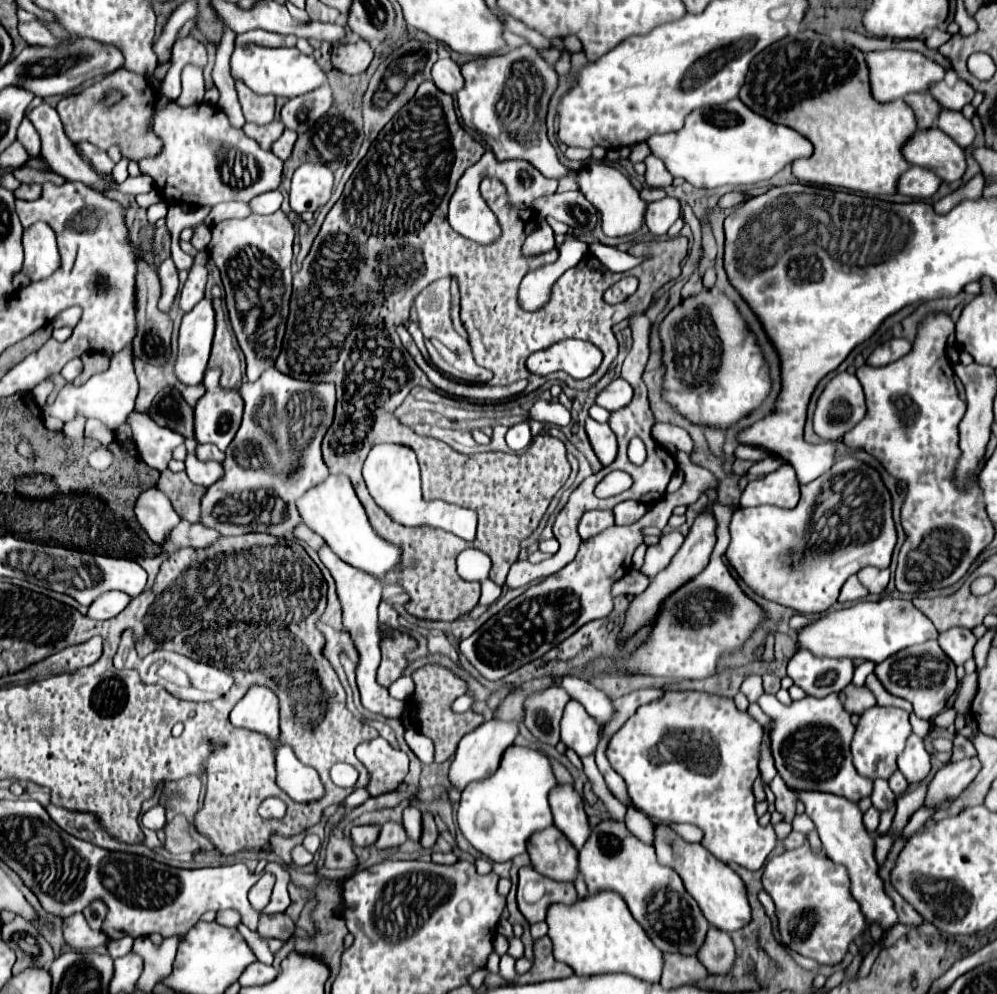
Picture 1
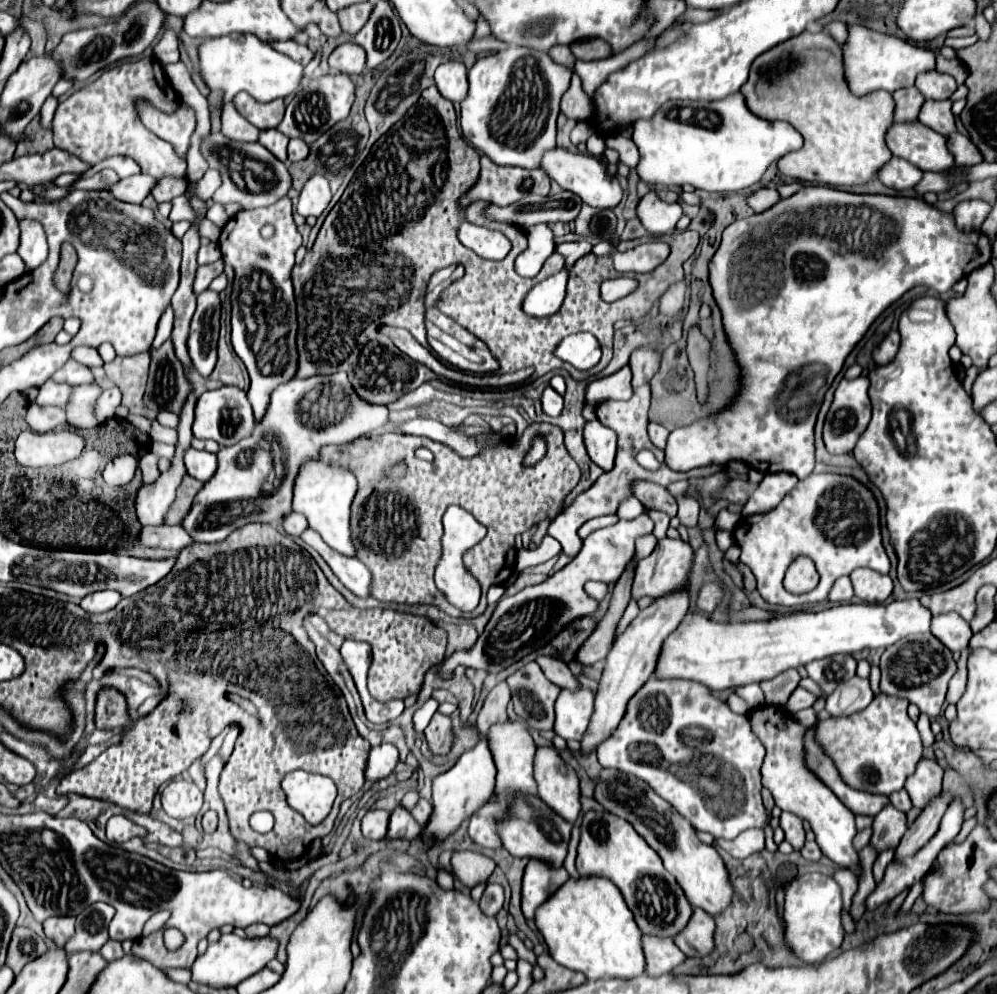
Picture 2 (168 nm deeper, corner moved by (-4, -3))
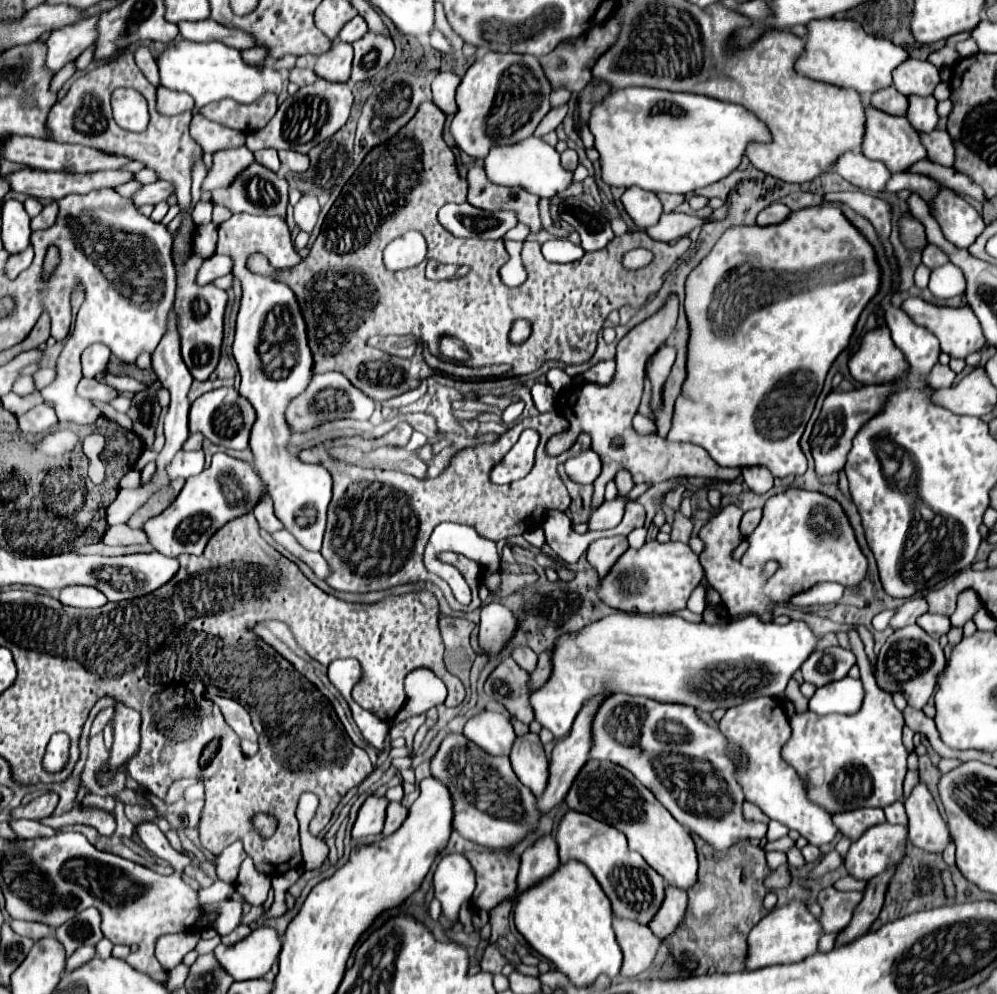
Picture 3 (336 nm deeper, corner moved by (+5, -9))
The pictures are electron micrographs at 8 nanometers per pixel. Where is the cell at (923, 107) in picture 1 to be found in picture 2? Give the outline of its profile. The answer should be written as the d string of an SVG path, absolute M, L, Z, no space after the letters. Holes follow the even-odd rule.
M917 87L899 89L893 93L893 99L895 99L895 123L917 121L921 105L925 103L925 97Z

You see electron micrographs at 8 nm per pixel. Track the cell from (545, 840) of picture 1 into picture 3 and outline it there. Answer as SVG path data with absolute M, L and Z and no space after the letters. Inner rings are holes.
M448 733L438 751L430 759L430 775L440 779L452 791L454 823L452 829L464 839L474 841L486 849L498 851L524 841L532 835L540 823L536 809L536 797L528 787L520 783L510 767L508 759L496 759L486 751L480 751L476 743L462 733Z

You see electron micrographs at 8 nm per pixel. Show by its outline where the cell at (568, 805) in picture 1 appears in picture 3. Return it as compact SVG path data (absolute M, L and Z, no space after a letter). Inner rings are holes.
M534 733L518 735L510 751L510 761L518 779L530 787L534 795L540 795L548 783L548 759L540 737Z

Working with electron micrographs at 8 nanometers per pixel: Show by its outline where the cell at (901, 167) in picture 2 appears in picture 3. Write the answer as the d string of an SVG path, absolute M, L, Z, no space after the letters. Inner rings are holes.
M862 153L842 155L842 159L836 161L836 167L832 167L832 171L868 193L884 191L884 185L892 175L884 163L866 159Z

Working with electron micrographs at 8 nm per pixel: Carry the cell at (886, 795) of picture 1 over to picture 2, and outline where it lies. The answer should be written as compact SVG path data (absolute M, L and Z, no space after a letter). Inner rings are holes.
M885 805L885 807L875 815L871 845L873 845L877 851L889 849L889 847L897 847L905 831L907 831L905 813L901 813L901 811L895 809L893 805Z

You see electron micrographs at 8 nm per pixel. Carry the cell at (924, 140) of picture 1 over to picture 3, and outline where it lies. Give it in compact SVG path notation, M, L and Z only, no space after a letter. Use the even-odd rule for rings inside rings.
M868 105L866 107L866 131L864 131L864 143L862 153L868 159L882 161L892 173L902 173L916 161L926 157L926 149L920 143L920 137L916 135L916 129L908 123L906 117L894 117L888 113L882 113L880 109Z

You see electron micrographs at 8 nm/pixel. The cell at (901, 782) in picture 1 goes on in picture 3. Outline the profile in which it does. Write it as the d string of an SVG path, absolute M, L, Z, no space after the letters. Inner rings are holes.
M896 801L896 803L888 805L888 807L884 807L884 813L886 813L886 821L892 823L892 825L906 825L908 823L902 801Z

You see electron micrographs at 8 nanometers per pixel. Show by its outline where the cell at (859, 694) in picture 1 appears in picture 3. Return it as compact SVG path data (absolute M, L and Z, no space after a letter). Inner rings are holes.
M844 677L836 683L826 683L824 687L818 687L808 707L818 715L828 715L828 713L852 715L860 711L862 699L864 699L862 681Z

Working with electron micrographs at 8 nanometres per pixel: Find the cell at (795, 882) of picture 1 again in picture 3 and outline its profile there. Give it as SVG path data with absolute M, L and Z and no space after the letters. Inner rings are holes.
M792 901L784 907L772 909L748 935L748 955L744 959L744 969L760 969L780 963L796 963L814 955L818 951L818 939L822 935L822 927L816 917L812 917L804 903Z

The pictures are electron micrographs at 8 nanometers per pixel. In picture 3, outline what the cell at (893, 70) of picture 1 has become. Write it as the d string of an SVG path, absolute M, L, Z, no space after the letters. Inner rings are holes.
M820 19L806 25L804 55L796 59L796 73L838 87L850 87L860 95L872 95L892 85L892 71L908 57L908 53L892 41L868 35L860 23L852 19Z

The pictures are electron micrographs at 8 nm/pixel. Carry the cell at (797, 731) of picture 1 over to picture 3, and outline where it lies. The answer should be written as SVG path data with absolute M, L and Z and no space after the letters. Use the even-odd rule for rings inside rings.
M856 809L846 813L836 813L832 815L832 821L842 835L846 835L850 841L856 841L866 829L884 823L886 819L882 809Z

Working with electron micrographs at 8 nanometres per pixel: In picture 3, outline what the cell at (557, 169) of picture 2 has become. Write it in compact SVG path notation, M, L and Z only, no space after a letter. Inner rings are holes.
M528 137L524 143L514 143L512 147L492 147L492 151L484 157L484 171L492 183L516 185L546 199L564 191L572 183L572 173L560 165L558 151L538 137Z

